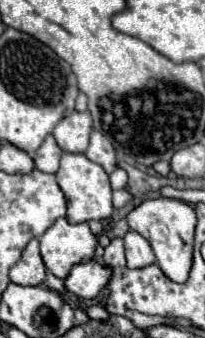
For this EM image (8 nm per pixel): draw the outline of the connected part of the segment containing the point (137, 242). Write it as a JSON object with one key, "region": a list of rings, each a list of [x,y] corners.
{"region":[[[129,231],[123,239],[125,239],[125,255],[129,269],[141,269],[155,263],[155,255],[147,239],[143,239],[135,231]]]}

